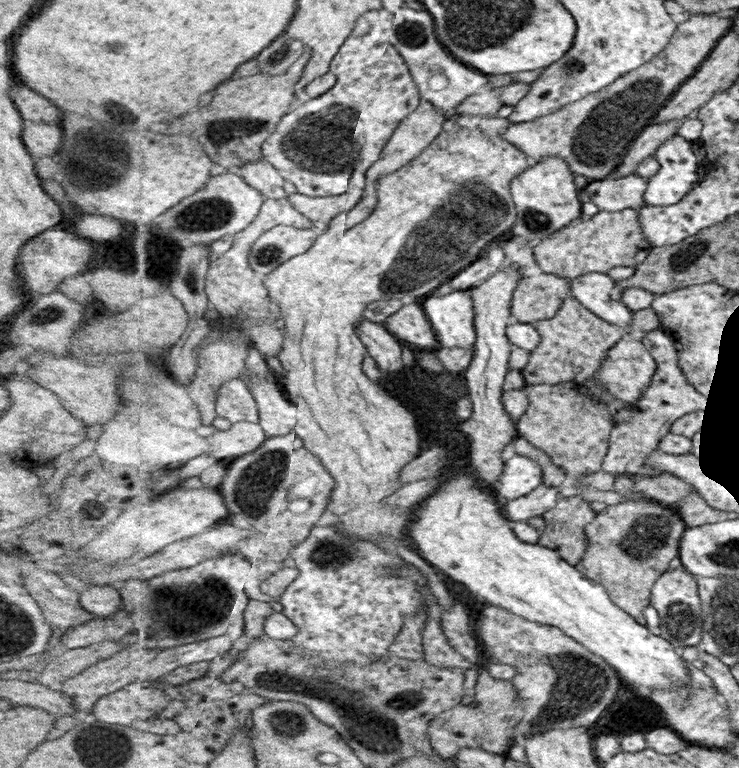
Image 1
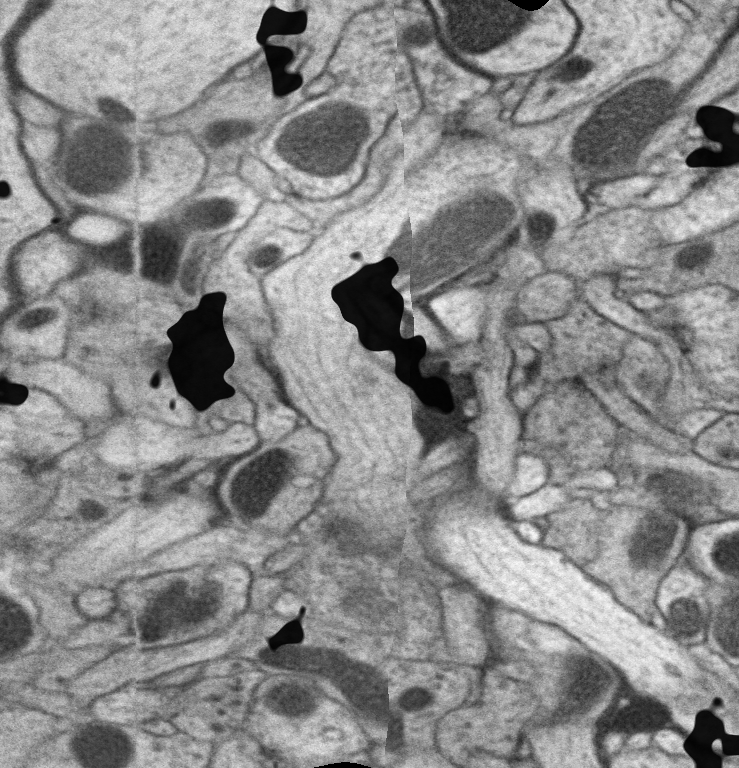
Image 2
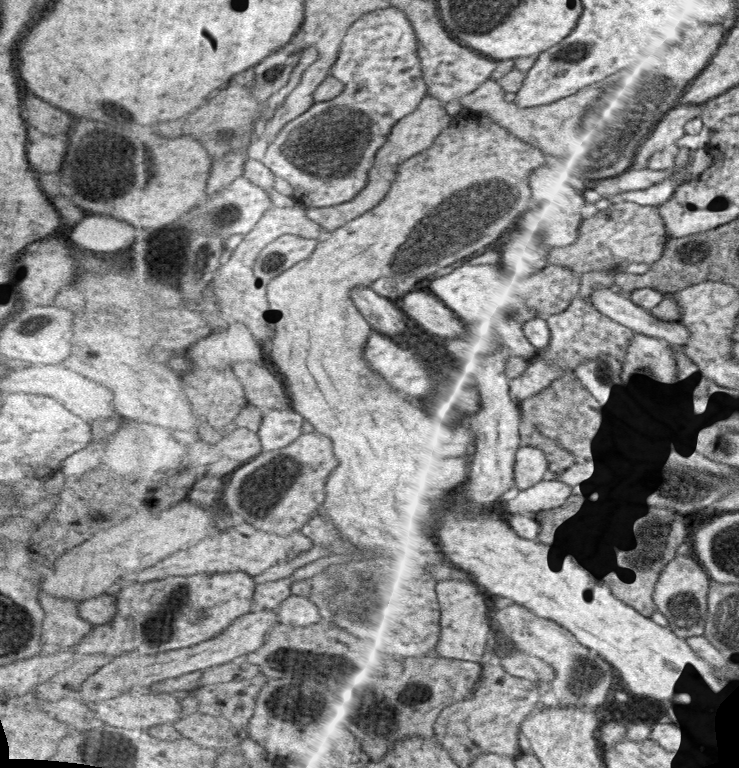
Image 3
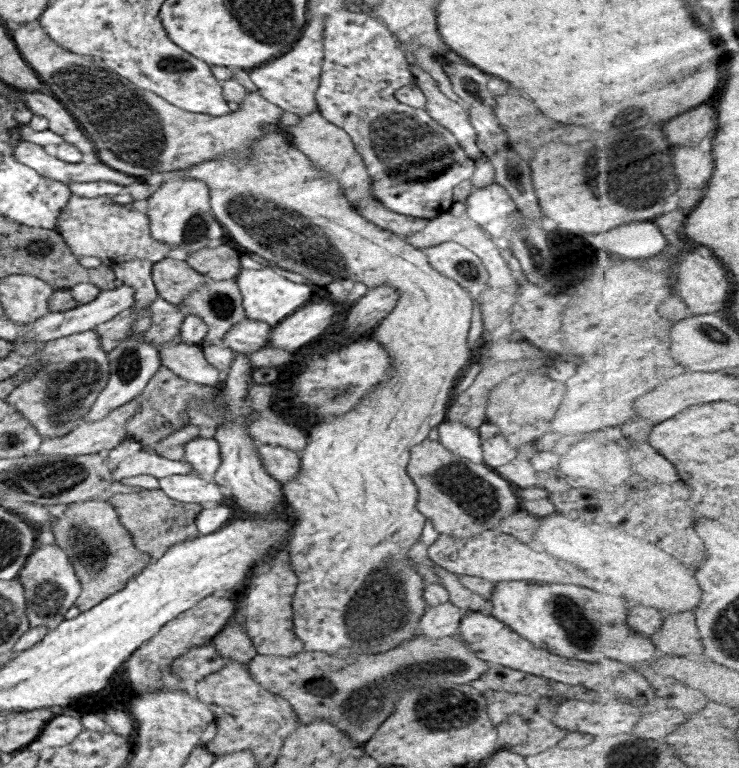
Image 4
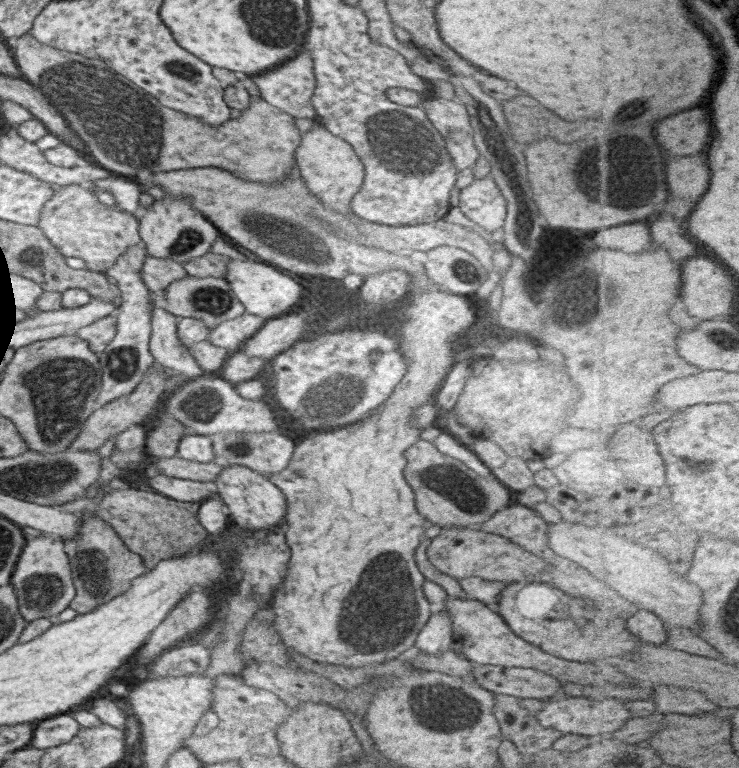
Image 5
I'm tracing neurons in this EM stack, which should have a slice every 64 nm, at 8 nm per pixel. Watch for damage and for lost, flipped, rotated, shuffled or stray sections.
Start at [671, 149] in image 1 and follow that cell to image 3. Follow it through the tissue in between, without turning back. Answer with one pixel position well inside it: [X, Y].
[659, 193]

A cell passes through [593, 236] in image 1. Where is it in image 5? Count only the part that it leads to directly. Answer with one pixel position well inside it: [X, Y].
[74, 219]

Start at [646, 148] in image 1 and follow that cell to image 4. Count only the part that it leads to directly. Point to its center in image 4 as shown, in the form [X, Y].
[40, 102]

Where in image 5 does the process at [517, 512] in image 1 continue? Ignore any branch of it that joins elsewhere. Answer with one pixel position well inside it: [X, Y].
[172, 488]

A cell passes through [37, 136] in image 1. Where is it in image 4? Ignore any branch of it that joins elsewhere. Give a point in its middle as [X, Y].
[696, 168]

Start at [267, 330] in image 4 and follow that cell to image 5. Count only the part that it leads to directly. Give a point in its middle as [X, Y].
[233, 335]

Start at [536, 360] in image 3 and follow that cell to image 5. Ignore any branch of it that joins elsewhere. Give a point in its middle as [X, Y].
[167, 350]

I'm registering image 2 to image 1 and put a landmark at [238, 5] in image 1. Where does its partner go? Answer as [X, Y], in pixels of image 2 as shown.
[234, 5]

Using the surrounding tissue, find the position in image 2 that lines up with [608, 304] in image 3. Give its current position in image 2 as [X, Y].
[612, 309]

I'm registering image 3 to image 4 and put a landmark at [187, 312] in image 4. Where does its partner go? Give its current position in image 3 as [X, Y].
[547, 319]

